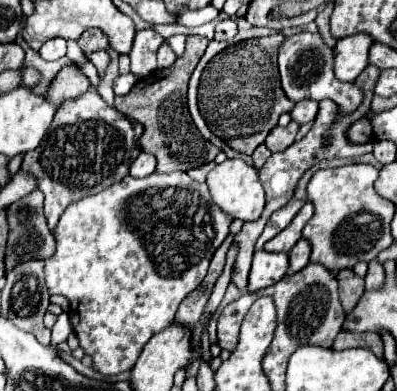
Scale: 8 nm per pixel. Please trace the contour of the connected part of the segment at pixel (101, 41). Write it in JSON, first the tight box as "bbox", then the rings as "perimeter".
{"bbox":[79,29,109,53],"perimeter":[[[87,29],[79,37],[79,45],[85,53],[91,53],[91,51],[97,51],[97,49],[107,49],[109,41],[107,41],[107,35],[101,29]]]}

